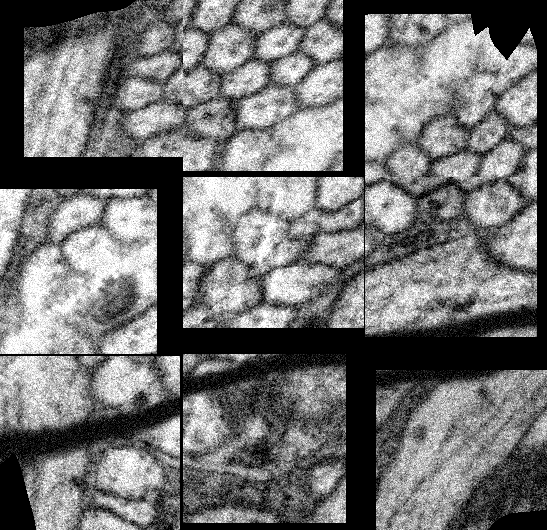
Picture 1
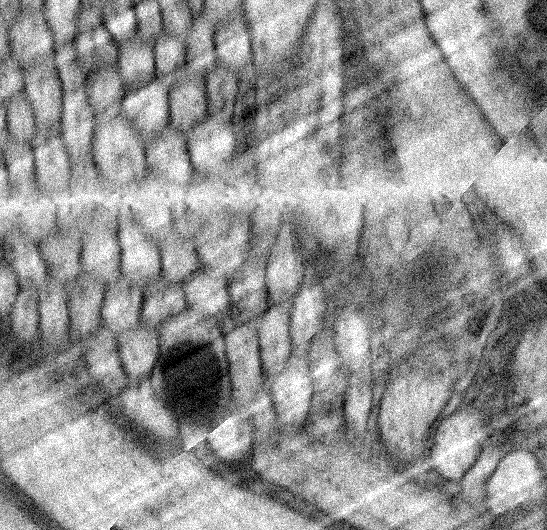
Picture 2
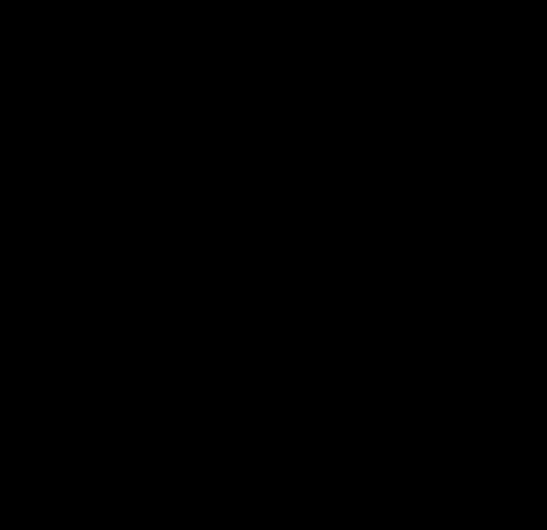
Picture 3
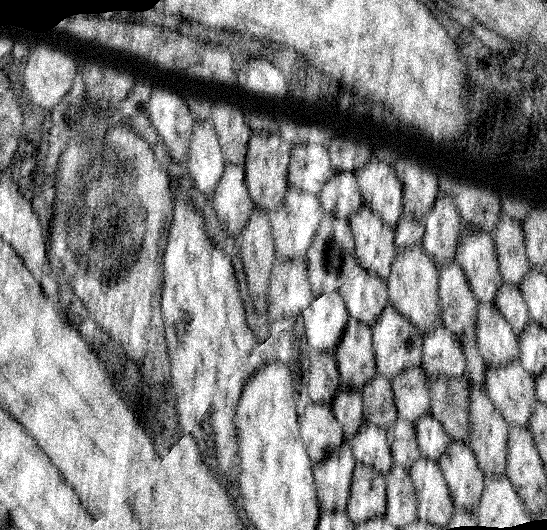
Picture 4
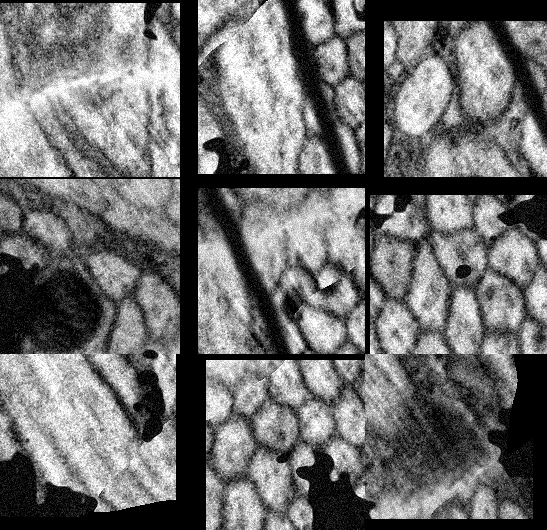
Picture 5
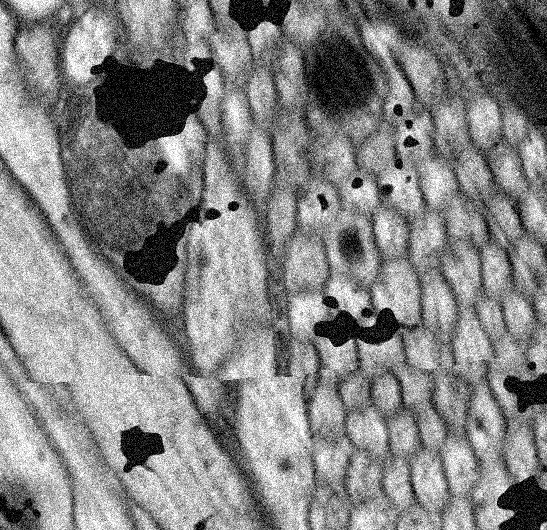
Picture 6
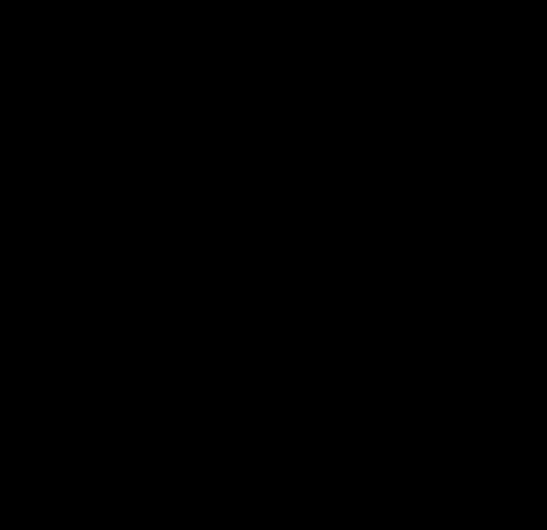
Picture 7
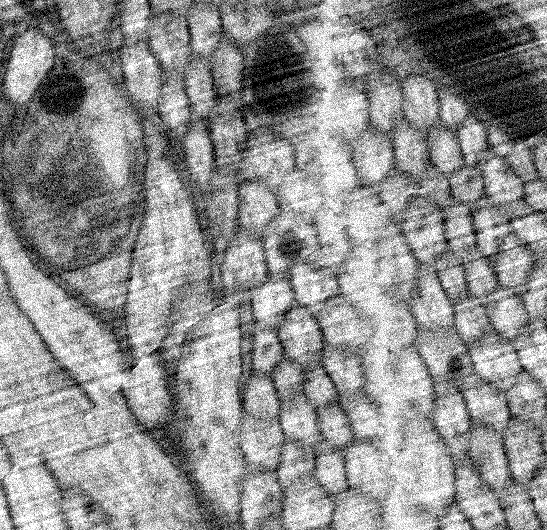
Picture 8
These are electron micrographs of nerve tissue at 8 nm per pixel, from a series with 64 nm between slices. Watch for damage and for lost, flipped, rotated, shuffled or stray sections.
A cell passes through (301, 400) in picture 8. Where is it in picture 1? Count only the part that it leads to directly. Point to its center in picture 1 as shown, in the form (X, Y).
(501, 163)

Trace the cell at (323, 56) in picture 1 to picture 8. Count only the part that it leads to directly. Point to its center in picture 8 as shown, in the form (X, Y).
(470, 321)

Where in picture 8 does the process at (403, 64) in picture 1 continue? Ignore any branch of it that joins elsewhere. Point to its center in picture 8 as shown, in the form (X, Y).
(445, 353)

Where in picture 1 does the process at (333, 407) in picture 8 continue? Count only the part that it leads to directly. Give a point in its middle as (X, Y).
(495, 128)

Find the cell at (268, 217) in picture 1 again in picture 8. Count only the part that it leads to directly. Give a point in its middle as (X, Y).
(257, 206)

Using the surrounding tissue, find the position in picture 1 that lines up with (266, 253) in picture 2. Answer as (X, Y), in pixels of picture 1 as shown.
(291, 261)

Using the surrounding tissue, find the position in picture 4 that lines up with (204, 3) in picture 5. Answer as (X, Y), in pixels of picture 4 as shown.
(207, 362)

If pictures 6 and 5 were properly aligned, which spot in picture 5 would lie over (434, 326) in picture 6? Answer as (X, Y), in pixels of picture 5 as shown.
(236, 520)

